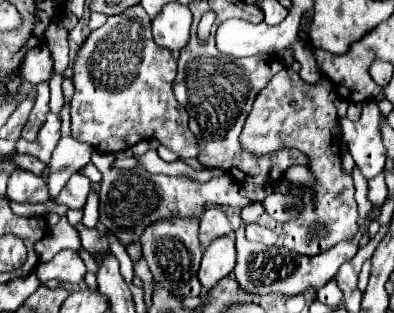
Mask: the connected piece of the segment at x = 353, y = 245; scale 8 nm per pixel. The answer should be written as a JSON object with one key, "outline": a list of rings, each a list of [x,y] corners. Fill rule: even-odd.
{"outline":[[[242,224],[236,234],[236,250],[238,250],[238,260],[234,266],[234,274],[236,280],[242,288],[246,288],[248,292],[258,292],[258,294],[266,294],[266,292],[282,292],[282,294],[298,294],[304,292],[306,288],[322,288],[326,282],[330,282],[338,268],[352,260],[358,252],[358,244],[360,238],[364,236],[364,228],[358,228],[356,236],[352,240],[340,242],[336,246],[332,246],[330,250],[316,254],[316,256],[300,256],[294,254],[286,248],[266,248],[262,244],[256,242],[248,242],[245,236],[245,224]]]}

